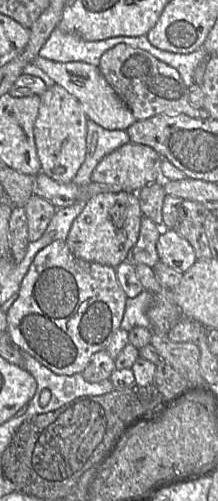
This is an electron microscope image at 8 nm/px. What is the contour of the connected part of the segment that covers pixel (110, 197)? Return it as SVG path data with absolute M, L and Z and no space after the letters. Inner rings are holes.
M124 191L101 193L91 198L74 220L66 243L79 259L117 268L126 262L130 250L136 244L143 214L138 195Z

